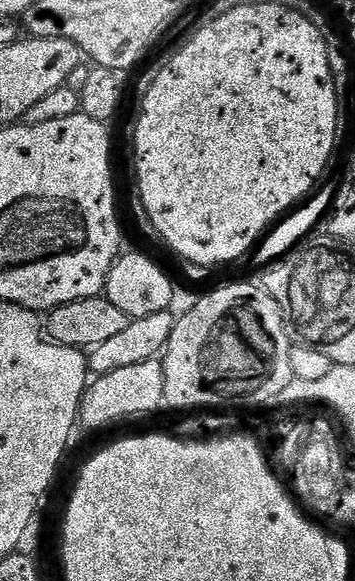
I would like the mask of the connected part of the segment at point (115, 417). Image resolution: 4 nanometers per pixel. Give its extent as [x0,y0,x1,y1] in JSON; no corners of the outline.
[80,361,164,430]

